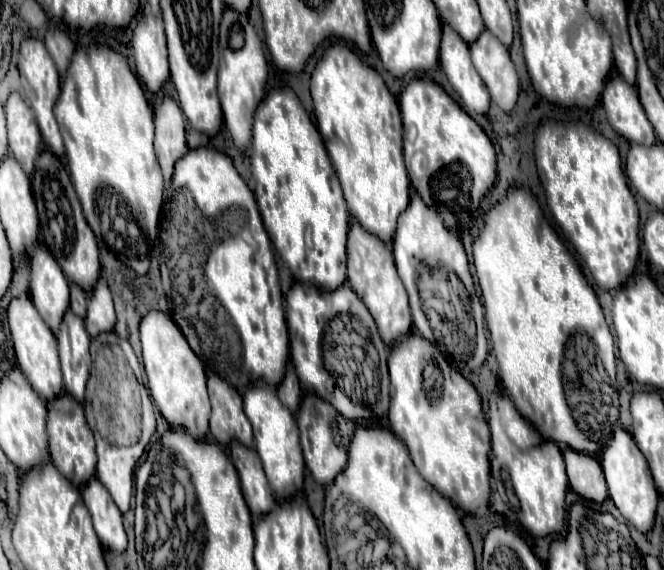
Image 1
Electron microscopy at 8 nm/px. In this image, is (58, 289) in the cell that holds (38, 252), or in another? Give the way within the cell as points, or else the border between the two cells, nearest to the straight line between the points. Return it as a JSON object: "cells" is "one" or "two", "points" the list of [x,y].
{"cells":"one","points":[[50,270]]}

